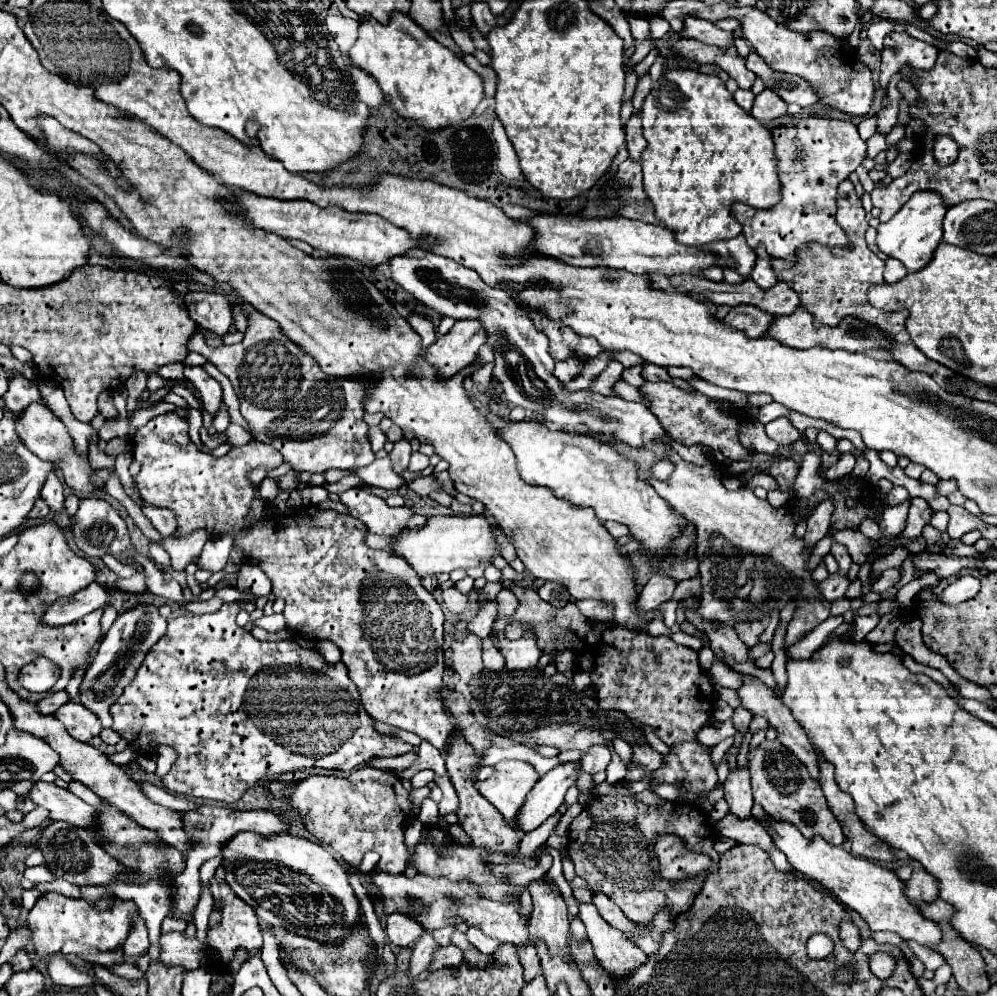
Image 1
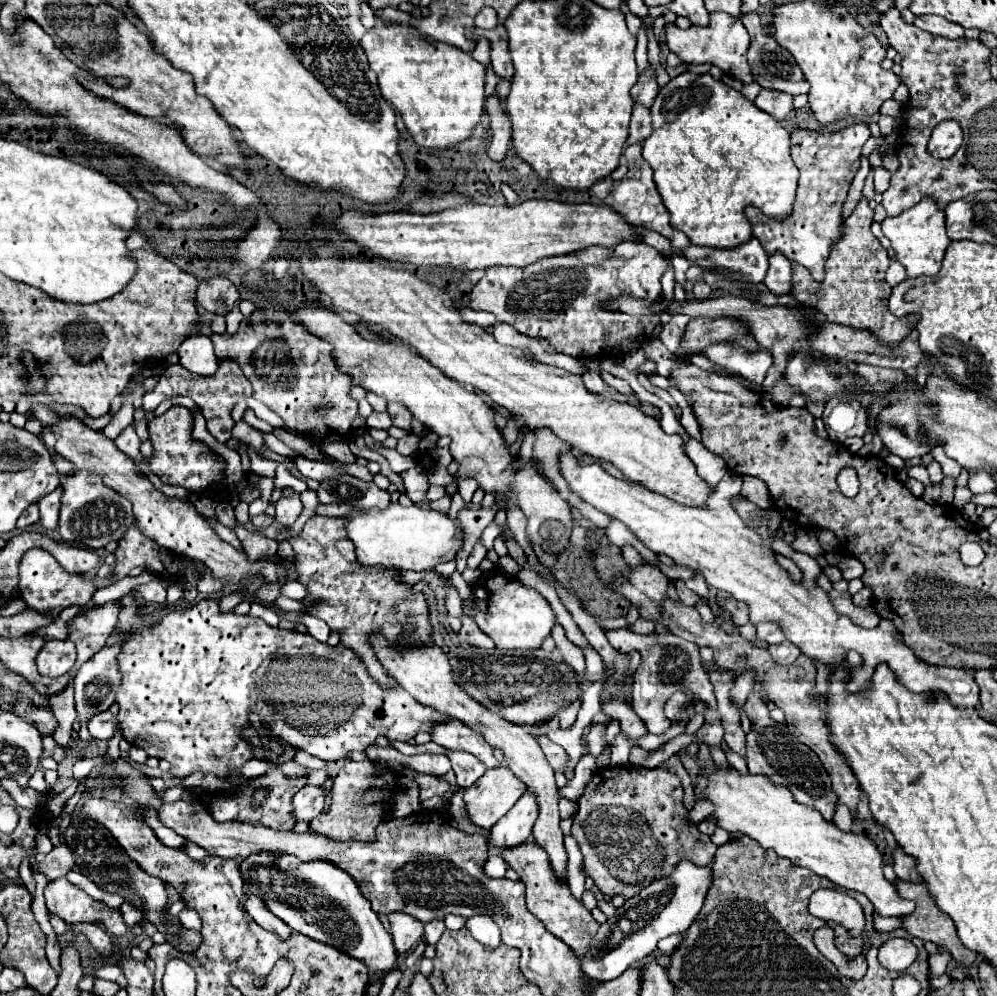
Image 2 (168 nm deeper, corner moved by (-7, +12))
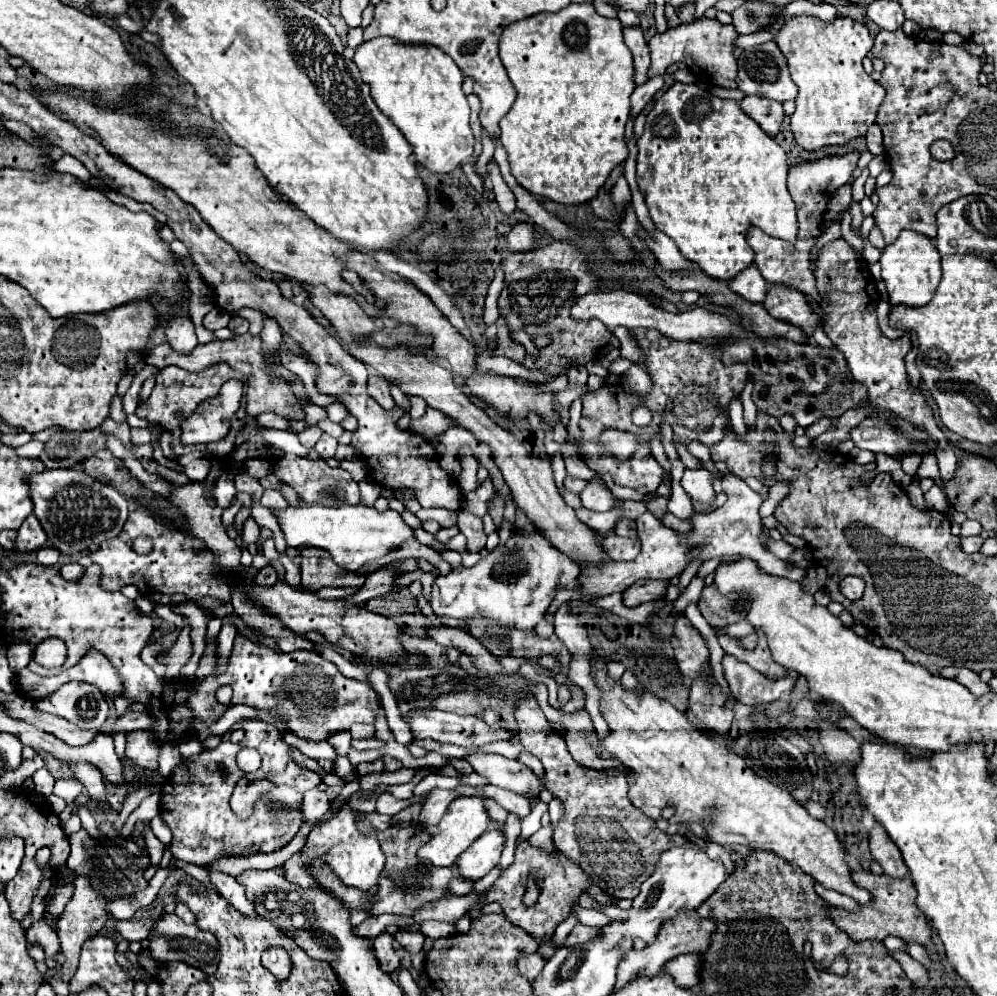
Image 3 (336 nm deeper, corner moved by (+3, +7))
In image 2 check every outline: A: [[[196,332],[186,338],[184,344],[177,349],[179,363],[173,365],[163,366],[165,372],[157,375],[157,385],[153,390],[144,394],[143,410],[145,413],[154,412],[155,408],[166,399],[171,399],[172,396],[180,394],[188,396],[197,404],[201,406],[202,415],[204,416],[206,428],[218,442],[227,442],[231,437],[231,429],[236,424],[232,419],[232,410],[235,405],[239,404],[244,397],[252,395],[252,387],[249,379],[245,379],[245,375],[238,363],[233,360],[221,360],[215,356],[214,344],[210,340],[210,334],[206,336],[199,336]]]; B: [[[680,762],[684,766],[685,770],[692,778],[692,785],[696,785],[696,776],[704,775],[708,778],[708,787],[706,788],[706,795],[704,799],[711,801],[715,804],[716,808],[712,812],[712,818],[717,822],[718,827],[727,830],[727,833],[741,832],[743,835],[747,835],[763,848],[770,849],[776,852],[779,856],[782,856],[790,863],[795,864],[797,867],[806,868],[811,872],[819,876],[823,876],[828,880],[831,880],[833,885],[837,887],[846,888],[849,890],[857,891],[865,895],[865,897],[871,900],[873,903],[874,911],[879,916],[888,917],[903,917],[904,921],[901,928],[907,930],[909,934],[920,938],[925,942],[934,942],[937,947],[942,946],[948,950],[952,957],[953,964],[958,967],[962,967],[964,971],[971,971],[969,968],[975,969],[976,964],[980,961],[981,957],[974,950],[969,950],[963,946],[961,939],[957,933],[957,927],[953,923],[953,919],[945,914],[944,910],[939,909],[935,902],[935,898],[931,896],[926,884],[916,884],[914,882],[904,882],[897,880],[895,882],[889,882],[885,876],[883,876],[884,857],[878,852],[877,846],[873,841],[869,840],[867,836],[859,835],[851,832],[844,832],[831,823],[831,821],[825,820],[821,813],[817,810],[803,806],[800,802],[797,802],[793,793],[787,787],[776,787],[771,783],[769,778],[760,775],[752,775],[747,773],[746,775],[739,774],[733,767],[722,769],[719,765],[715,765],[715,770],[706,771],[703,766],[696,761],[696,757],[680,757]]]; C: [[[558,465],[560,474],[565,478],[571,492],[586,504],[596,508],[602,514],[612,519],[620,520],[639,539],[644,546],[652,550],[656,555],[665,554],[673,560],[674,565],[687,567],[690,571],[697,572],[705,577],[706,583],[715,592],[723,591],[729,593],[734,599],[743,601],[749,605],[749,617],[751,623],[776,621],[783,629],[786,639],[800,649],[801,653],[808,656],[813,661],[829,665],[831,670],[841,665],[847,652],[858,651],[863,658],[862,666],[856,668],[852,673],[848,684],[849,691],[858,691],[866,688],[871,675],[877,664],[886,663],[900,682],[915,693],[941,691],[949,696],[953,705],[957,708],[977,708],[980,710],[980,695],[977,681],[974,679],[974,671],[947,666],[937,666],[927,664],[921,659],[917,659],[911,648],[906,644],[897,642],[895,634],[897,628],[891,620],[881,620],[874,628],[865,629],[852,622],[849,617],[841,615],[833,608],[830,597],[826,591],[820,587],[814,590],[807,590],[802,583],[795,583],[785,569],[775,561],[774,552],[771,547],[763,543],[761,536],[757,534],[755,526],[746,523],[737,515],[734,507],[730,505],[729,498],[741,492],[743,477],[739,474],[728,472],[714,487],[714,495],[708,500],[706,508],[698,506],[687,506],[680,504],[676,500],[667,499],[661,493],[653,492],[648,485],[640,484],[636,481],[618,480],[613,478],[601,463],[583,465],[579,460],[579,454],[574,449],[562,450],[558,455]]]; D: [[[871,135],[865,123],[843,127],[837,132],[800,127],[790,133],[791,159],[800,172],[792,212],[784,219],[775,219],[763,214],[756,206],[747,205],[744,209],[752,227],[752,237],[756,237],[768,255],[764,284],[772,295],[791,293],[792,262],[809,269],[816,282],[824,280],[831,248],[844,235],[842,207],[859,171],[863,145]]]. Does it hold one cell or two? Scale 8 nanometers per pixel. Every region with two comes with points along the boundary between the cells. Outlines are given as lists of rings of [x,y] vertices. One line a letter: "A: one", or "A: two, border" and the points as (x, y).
A: two, border (220, 361), (216, 372), (211, 376), (194, 374), (179, 363)
B: two, border (894, 882), (896, 891), (904, 898), (911, 899), (915, 903), (913, 912), (903, 917)
C: one
D: two, border (768, 255), (777, 250), (792, 261)

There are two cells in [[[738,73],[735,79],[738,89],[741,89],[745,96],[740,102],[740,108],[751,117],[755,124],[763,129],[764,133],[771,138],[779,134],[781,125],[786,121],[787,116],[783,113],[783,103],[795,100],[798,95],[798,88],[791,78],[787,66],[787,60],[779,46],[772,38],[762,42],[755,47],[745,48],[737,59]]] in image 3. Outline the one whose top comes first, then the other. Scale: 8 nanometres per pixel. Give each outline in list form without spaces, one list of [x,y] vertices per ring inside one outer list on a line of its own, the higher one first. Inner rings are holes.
[[[772,38],[767,42],[755,45],[755,47],[743,49],[739,59],[737,59],[737,64],[738,73],[735,81],[737,88],[741,89],[745,96],[766,97],[772,101],[781,102],[781,104],[795,100],[795,97],[797,97],[798,88],[791,78],[787,60]]]
[[[748,95],[740,102],[740,108],[771,138],[779,134],[781,125],[787,119],[783,104],[766,97]]]

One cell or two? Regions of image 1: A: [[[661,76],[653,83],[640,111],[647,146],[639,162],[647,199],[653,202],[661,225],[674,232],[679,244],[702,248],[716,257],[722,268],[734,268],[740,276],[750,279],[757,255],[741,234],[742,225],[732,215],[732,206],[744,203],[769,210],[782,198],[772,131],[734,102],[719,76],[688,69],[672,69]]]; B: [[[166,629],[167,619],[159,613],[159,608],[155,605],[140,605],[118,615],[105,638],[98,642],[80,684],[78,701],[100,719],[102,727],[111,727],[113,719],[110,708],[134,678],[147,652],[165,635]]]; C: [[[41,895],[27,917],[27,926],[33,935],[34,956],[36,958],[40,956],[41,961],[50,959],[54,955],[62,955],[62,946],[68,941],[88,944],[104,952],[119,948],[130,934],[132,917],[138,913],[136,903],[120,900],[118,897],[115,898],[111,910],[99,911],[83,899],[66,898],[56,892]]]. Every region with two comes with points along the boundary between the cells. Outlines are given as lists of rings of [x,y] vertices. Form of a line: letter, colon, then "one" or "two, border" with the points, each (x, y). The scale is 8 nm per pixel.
A: two, border (740, 234), (729, 239), (709, 241), (702, 248)
B: one
C: one

